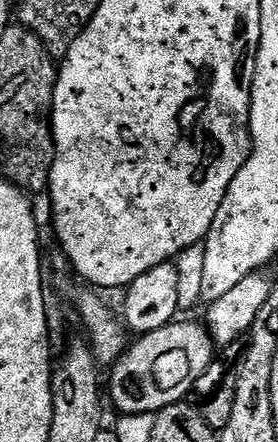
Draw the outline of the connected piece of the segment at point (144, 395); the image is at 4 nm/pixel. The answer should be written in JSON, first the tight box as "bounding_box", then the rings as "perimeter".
{"bounding_box":[110,321,216,415],"perimeter":[[[173,321],[168,325],[164,326],[162,329],[154,330],[150,334],[144,336],[139,336],[135,341],[136,343],[132,344],[125,350],[125,352],[118,358],[118,360],[113,364],[111,368],[112,373],[110,375],[110,397],[113,403],[116,405],[118,411],[121,414],[125,415],[134,415],[142,413],[151,413],[155,414],[160,411],[162,408],[169,407],[170,404],[183,402],[187,397],[190,389],[193,387],[194,383],[205,373],[206,369],[209,367],[212,361],[212,355],[216,351],[214,342],[203,324],[196,323],[180,323],[181,321]]]}

